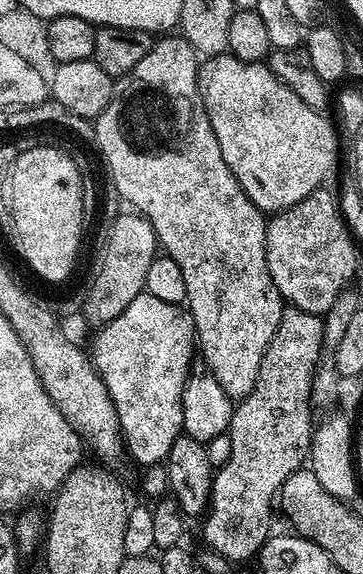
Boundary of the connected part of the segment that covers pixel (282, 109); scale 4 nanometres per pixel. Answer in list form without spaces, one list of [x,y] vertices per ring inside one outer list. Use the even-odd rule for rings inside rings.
[[[231,53],[211,55],[199,66],[198,84],[200,85],[202,100],[206,106],[206,112],[210,118],[212,133],[216,133],[216,141],[220,141],[220,153],[224,157],[228,169],[232,169],[236,181],[240,181],[244,193],[260,210],[262,210],[262,212],[277,213],[279,211],[287,211],[292,205],[304,201],[304,197],[308,197],[314,191],[319,190],[319,188],[325,184],[326,179],[332,175],[340,159],[339,136],[336,134],[336,131],[334,135],[333,129],[330,128],[329,121],[325,119],[327,116],[321,111],[308,109],[308,105],[304,105],[304,101],[300,101],[300,97],[296,97],[296,93],[292,93],[292,89],[288,89],[288,85],[284,85],[270,72],[269,66],[267,66],[265,62],[246,63],[244,60],[236,58]]]

